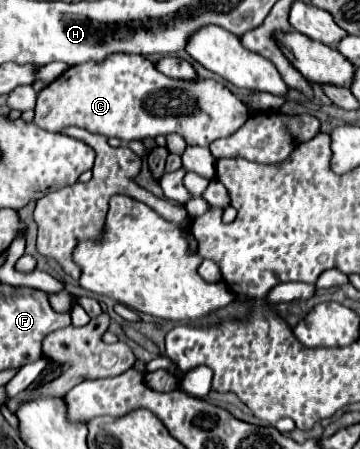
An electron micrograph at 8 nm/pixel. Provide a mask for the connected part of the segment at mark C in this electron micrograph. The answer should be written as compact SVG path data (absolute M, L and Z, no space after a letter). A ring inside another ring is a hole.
M113 53L105 57L101 63L87 61L75 67L69 67L59 79L49 83L37 97L35 107L35 125L47 131L61 131L63 127L81 127L91 133L101 133L105 137L119 137L123 143L147 137L159 137L169 133L179 133L187 143L207 147L215 139L233 135L245 121L249 119L247 107L241 99L237 99L223 83L213 79L171 79L161 75L155 65L143 55L131 53Z

